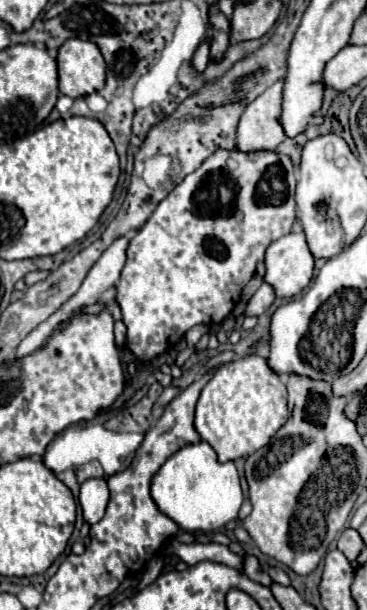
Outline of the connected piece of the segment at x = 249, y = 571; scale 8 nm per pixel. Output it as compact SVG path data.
M246 555L246 557L244 557L244 573L246 573L252 581L258 581L258 583L262 583L262 585L270 585L270 583L272 583L270 575L268 575L266 571L262 571L260 561L258 561L254 555Z

